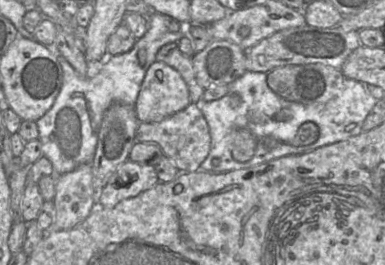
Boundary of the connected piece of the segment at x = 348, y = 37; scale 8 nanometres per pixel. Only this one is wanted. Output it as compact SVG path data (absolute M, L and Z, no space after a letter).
M304 24L286 28L262 39L250 49L244 49L246 69L268 73L277 67L313 63L340 69L350 53L361 45L358 32L345 31L339 25L322 28Z

